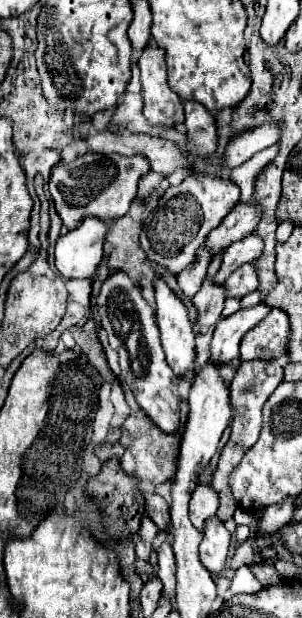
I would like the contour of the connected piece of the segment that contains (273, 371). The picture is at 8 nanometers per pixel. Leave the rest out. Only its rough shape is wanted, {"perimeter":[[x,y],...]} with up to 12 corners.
{"perimeter":[[242,362],[230,384],[238,416],[212,488],[232,518],[230,470],[258,440],[262,406],[284,378],[280,362]]}

